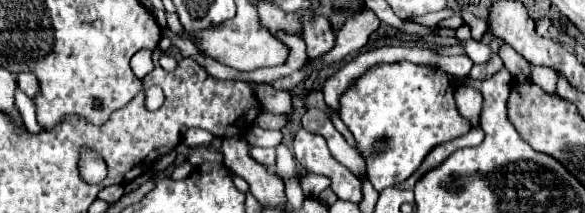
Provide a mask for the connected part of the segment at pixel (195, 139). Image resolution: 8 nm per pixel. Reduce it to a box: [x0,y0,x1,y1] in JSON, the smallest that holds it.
[184,128,214,148]

